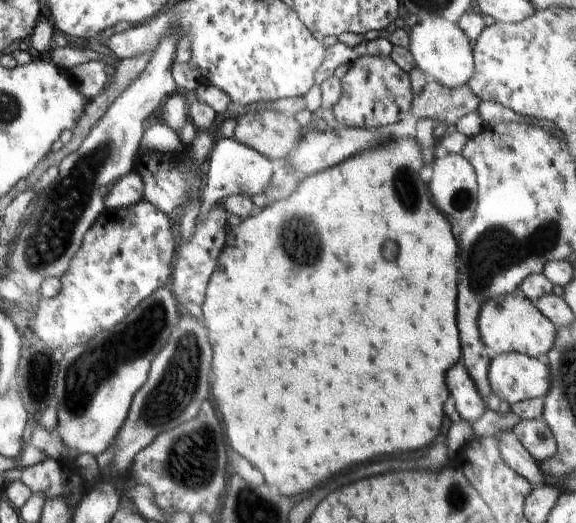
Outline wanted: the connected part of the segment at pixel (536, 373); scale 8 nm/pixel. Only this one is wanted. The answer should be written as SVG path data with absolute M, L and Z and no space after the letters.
M517 352L497 353L488 366L491 393L511 407L522 400L544 399L550 390L550 369L541 360Z

